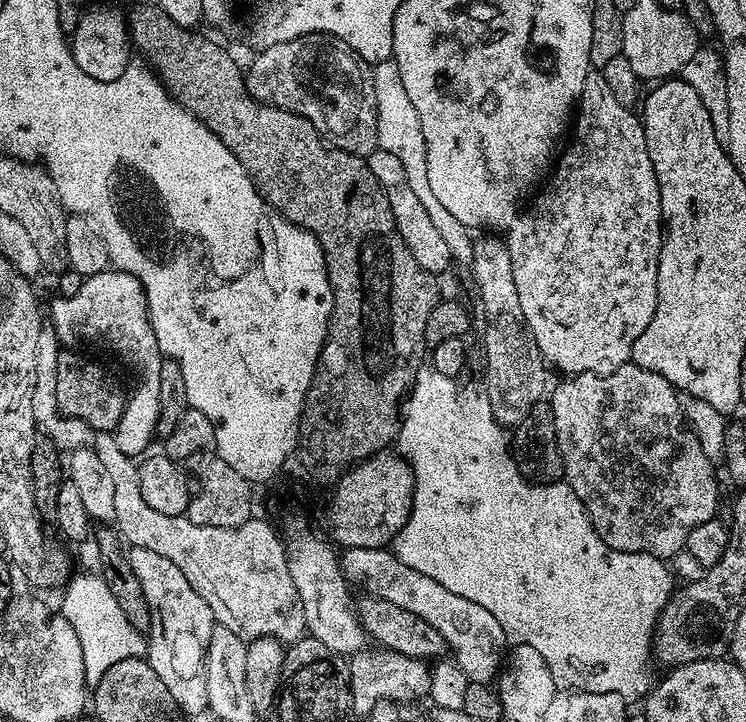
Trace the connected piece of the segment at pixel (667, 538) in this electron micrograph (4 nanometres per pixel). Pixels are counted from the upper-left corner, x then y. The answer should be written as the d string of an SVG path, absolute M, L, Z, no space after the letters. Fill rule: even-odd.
M631 362L618 366L618 370L613 372L572 374L564 378L564 381L553 390L550 403L554 410L554 434L558 438L558 450L562 454L564 463L563 479L567 487L572 488L574 494L578 494L578 498L586 506L594 530L602 538L602 542L606 542L606 546L619 552L641 552L651 556L671 558L685 551L690 530L694 530L694 526L702 526L702 522L715 517L716 506L722 499L722 492L716 485L716 472L712 469L715 468L714 461L706 458L706 454L702 454L702 446L698 446L698 438L688 431L680 410L680 396L672 384L666 382L666 378L662 378L662 374L654 374Z

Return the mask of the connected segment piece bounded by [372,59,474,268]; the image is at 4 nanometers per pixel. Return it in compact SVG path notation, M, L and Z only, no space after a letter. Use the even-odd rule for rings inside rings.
M383 60L372 68L374 82L374 102L376 103L376 117L378 118L378 132L380 148L396 155L402 166L405 166L407 185L411 186L430 217L430 222L440 231L450 249L453 261L464 268L469 267L473 260L473 235L464 224L454 218L446 206L434 195L431 189L430 178L427 177L426 142L422 133L418 110L414 110L414 102L406 95L406 86L402 86L402 70L398 70L396 61Z

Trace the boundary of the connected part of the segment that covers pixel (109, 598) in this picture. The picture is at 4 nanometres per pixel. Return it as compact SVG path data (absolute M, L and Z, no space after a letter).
M75 575L63 592L62 614L66 618L66 622L70 622L70 626L74 626L74 632L78 634L78 642L82 642L85 684L95 686L102 678L102 674L106 670L110 670L110 666L114 666L116 662L145 655L145 633L134 627L130 618L126 618L126 614L122 614L122 606L118 606L118 598L114 598L114 594L110 594L110 586L106 586L103 575Z

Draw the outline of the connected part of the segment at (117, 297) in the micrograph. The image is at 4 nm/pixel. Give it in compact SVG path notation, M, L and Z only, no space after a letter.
M109 270L87 277L76 296L60 296L52 304L51 327L56 330L56 338L61 345L72 346L75 340L89 340L101 344L112 352L128 359L134 371L140 372L136 389L130 392L124 405L124 414L114 433L118 450L133 458L140 458L156 436L159 418L159 398L161 393L161 371L165 357L158 346L158 338L148 317L148 302L140 280L128 272Z

